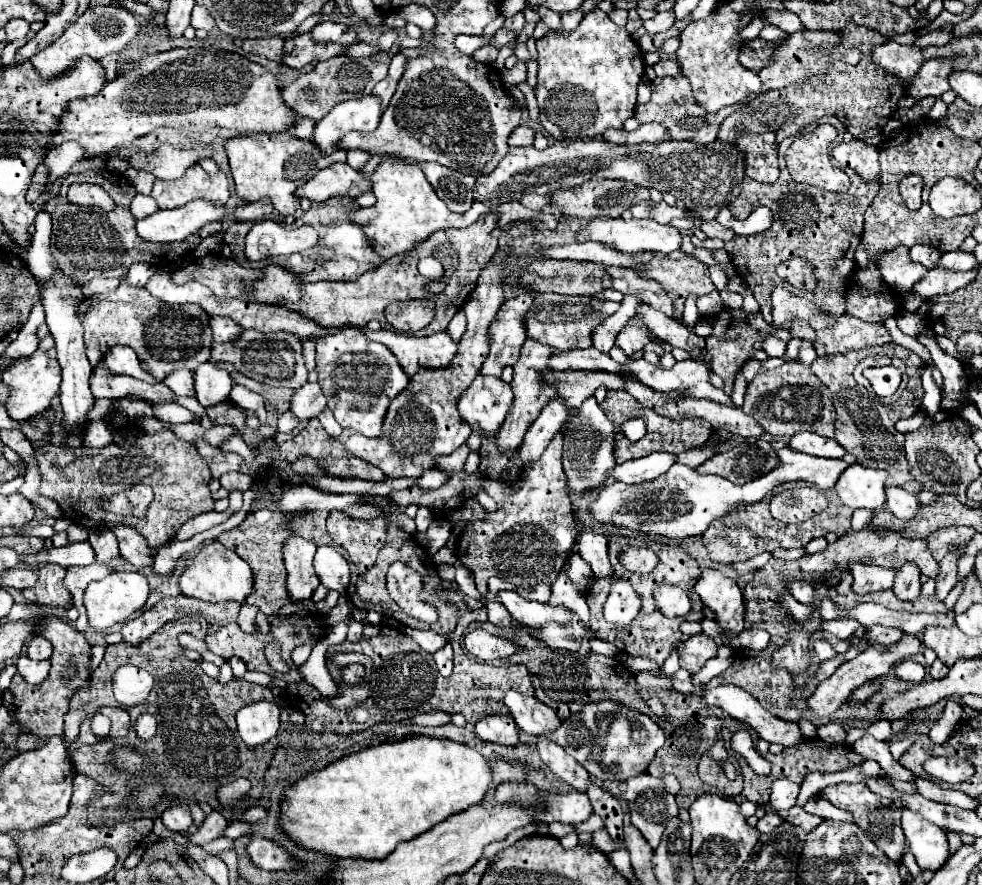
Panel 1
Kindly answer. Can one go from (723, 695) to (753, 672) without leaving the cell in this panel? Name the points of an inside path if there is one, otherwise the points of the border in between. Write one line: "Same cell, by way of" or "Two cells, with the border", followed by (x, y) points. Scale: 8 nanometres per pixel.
Two cells, with the border (717, 687), (722, 684), (733, 684), (740, 687), (748, 692), (748, 694), (755, 696), (756, 700), (768, 712), (777, 716), (777, 718), (798, 722)

